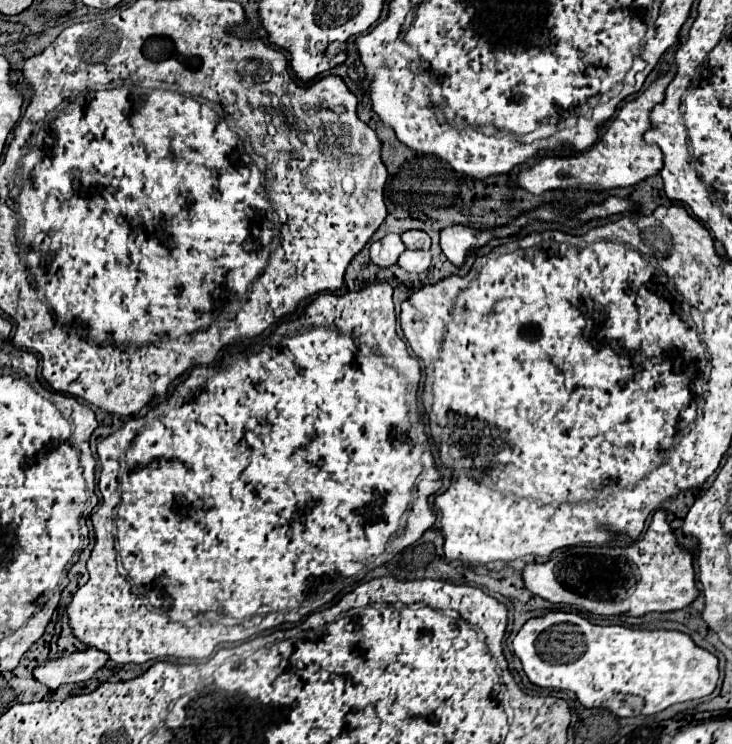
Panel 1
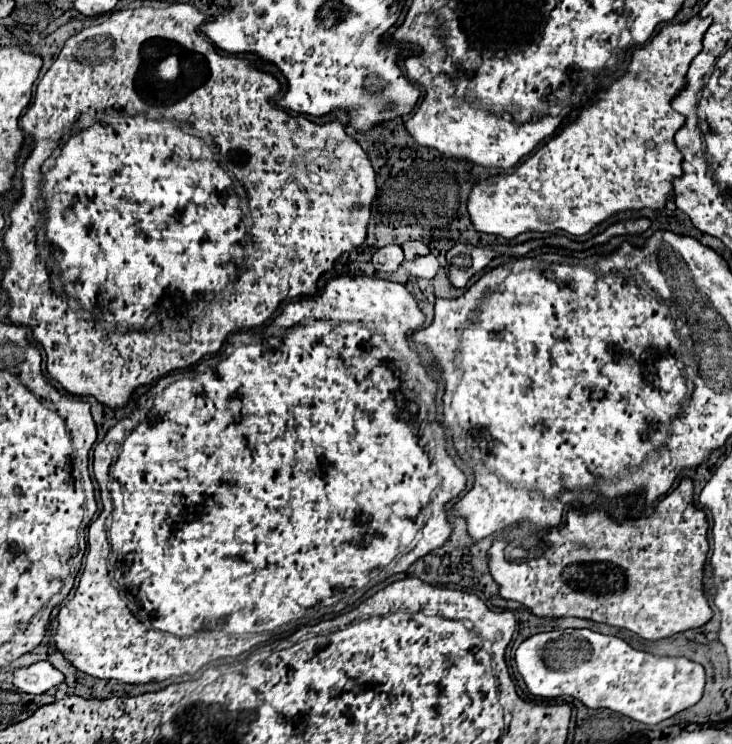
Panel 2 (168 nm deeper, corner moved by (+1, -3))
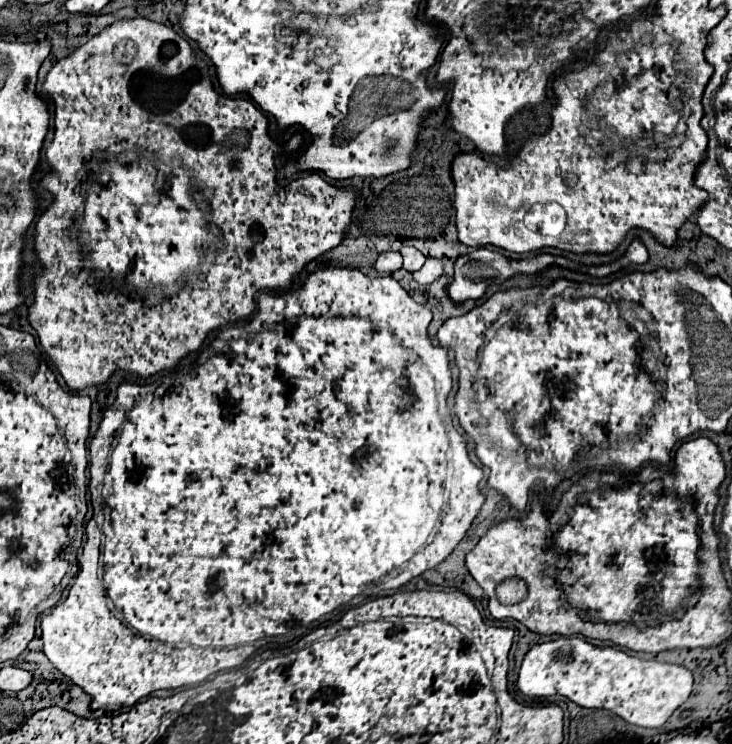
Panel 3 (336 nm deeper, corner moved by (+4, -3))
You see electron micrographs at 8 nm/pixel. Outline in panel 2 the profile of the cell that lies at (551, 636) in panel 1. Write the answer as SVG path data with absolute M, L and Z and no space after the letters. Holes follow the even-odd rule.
M590 629L548 631L548 633L538 633L528 637L516 649L516 667L528 691L536 697L570 695L580 699L590 709L604 707L646 725L656 725L698 703L704 693L704 681L706 681L704 667L686 657L656 657L656 655L632 649L626 641L618 637L600 635Z

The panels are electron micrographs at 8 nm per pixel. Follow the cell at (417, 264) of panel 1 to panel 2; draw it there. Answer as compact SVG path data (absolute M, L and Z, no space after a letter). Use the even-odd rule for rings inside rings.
M434 255L418 257L418 261L404 261L402 267L406 267L414 277L432 279L438 273L438 259Z

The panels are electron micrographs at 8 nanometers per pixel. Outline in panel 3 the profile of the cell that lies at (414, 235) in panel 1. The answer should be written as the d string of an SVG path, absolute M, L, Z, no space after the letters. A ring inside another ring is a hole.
M403 247L401 255L403 255L403 269L407 269L411 273L415 269L421 269L423 263L425 263L425 255L415 247Z

